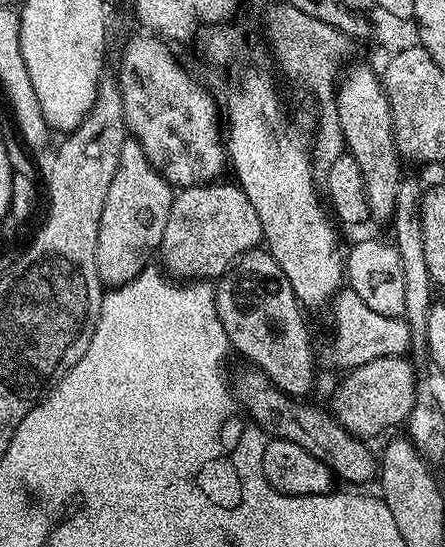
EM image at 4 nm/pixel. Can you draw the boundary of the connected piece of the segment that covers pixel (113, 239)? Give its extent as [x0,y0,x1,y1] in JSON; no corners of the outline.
[97,139,174,285]

